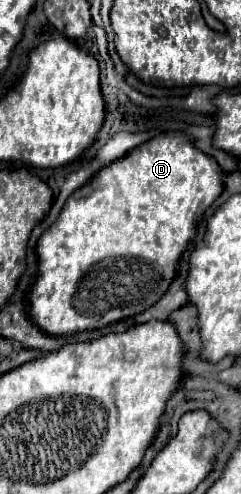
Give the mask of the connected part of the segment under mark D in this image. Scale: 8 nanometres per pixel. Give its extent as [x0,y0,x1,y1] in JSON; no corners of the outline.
[28,131,224,335]

